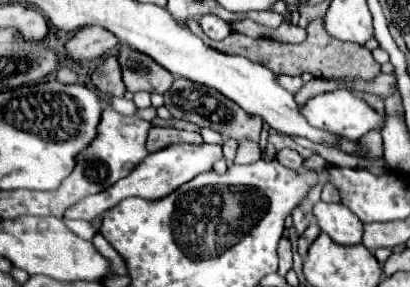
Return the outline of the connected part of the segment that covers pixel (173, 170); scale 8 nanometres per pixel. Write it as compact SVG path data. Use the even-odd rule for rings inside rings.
M179 142L173 146L167 146L165 150L147 154L147 158L137 164L137 168L121 178L119 182L115 182L111 188L95 194L95 196L85 196L83 200L79 200L75 206L71 206L63 218L77 218L77 220L93 220L95 216L107 212L109 208L117 206L121 200L129 198L129 196L139 196L139 198L147 198L147 200L159 200L167 194L171 194L173 190L177 190L181 184L189 182L191 178L195 178L201 172L209 172L213 162L223 158L221 154L221 144L187 144L187 142Z

